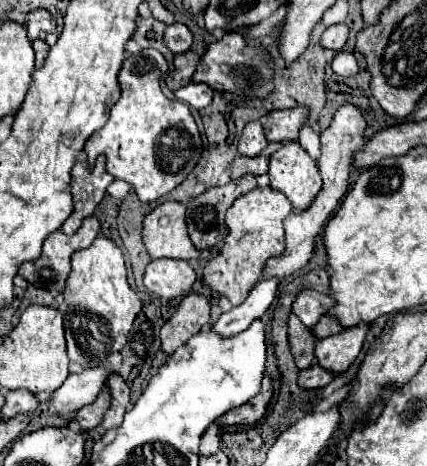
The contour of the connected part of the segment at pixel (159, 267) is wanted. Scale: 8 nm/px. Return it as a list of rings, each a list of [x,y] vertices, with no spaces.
[[[152,260],[144,272],[144,286],[160,298],[178,298],[196,282],[196,272],[186,260]]]

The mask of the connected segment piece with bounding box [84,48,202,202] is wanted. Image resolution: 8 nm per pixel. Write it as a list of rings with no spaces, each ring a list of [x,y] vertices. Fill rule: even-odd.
[[[142,50],[140,54],[128,54],[122,70],[118,72],[118,82],[122,88],[120,100],[112,106],[108,122],[102,126],[102,130],[94,132],[88,142],[84,152],[88,154],[88,162],[94,164],[96,156],[104,154],[106,156],[106,170],[120,180],[126,180],[128,184],[134,186],[138,198],[142,202],[154,202],[162,198],[164,194],[172,192],[176,186],[180,186],[186,176],[196,168],[200,156],[202,156],[202,138],[198,132],[198,126],[194,122],[194,116],[190,114],[190,108],[178,100],[170,100],[164,96],[160,78],[168,72],[168,62],[158,50]]]

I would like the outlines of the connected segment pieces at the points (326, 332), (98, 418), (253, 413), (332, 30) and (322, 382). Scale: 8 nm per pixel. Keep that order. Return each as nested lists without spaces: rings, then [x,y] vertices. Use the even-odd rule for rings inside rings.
[[[336,316],[320,318],[320,322],[316,324],[316,328],[312,328],[312,332],[314,332],[316,338],[326,338],[326,336],[338,334],[338,332],[342,332],[342,330],[344,330],[344,328],[338,324],[338,318],[336,318]]]
[[[104,390],[98,394],[98,398],[92,404],[88,404],[76,412],[76,422],[80,424],[82,430],[92,430],[102,422],[106,408],[110,408],[110,392]]]
[[[266,374],[262,380],[260,394],[254,396],[254,400],[248,400],[246,404],[232,408],[224,416],[220,416],[218,424],[222,424],[222,426],[252,426],[252,424],[260,422],[268,412],[268,404],[272,400],[272,396],[274,396],[272,378]]]
[[[346,24],[330,26],[330,28],[322,34],[322,48],[330,48],[330,50],[334,50],[334,52],[340,52],[346,42],[348,42],[348,26],[346,26]]]
[[[312,364],[310,368],[300,372],[298,384],[302,388],[322,388],[330,384],[334,378],[336,378],[336,372],[326,372],[326,368],[322,368],[320,364]]]

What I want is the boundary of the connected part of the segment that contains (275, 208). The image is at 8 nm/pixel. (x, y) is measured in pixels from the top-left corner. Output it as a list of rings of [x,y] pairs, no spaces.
[[[254,188],[248,194],[234,200],[226,212],[228,234],[222,242],[222,248],[216,258],[212,258],[204,268],[204,284],[212,288],[218,296],[224,296],[238,306],[246,300],[248,292],[262,278],[266,262],[282,254],[284,246],[284,220],[292,214],[292,204],[286,202],[286,196],[272,188]]]

